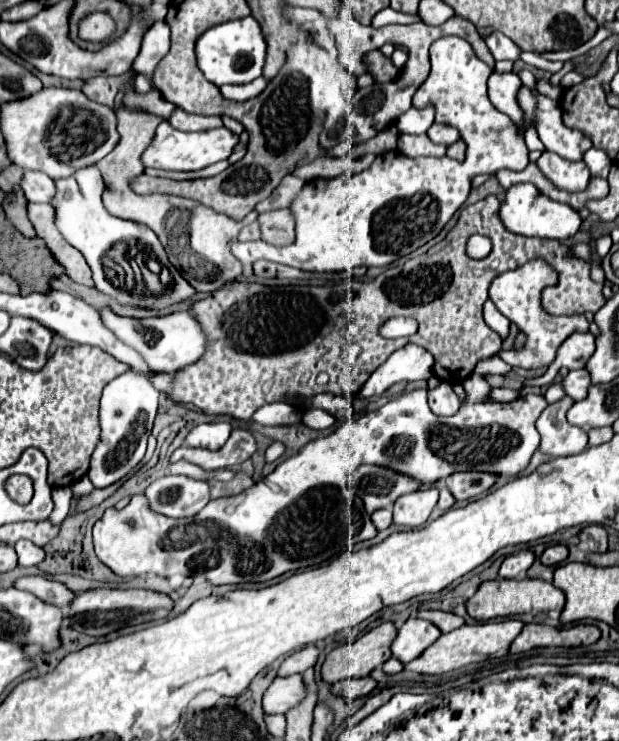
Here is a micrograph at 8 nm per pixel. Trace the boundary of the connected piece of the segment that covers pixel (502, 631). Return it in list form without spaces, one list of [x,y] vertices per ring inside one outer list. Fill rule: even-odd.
[[[493,620],[478,623],[475,626],[461,626],[455,628],[451,632],[441,634],[431,646],[427,646],[415,660],[405,662],[403,668],[411,670],[411,672],[419,672],[419,674],[443,674],[455,668],[463,668],[467,664],[475,664],[475,662],[483,662],[483,660],[491,660],[491,658],[499,658],[507,654],[507,646],[515,640],[515,636],[519,634],[519,630],[523,628],[523,622],[519,620]]]

